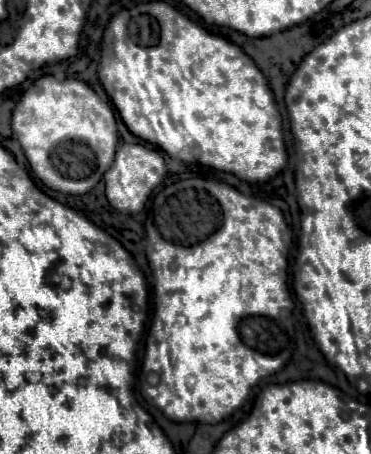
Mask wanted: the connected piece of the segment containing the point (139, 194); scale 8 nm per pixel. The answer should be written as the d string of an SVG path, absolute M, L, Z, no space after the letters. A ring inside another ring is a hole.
M121 144L115 152L115 160L109 170L103 174L105 180L105 194L109 204L125 214L137 214L143 210L149 194L165 176L165 160L163 156L149 146L143 144Z

